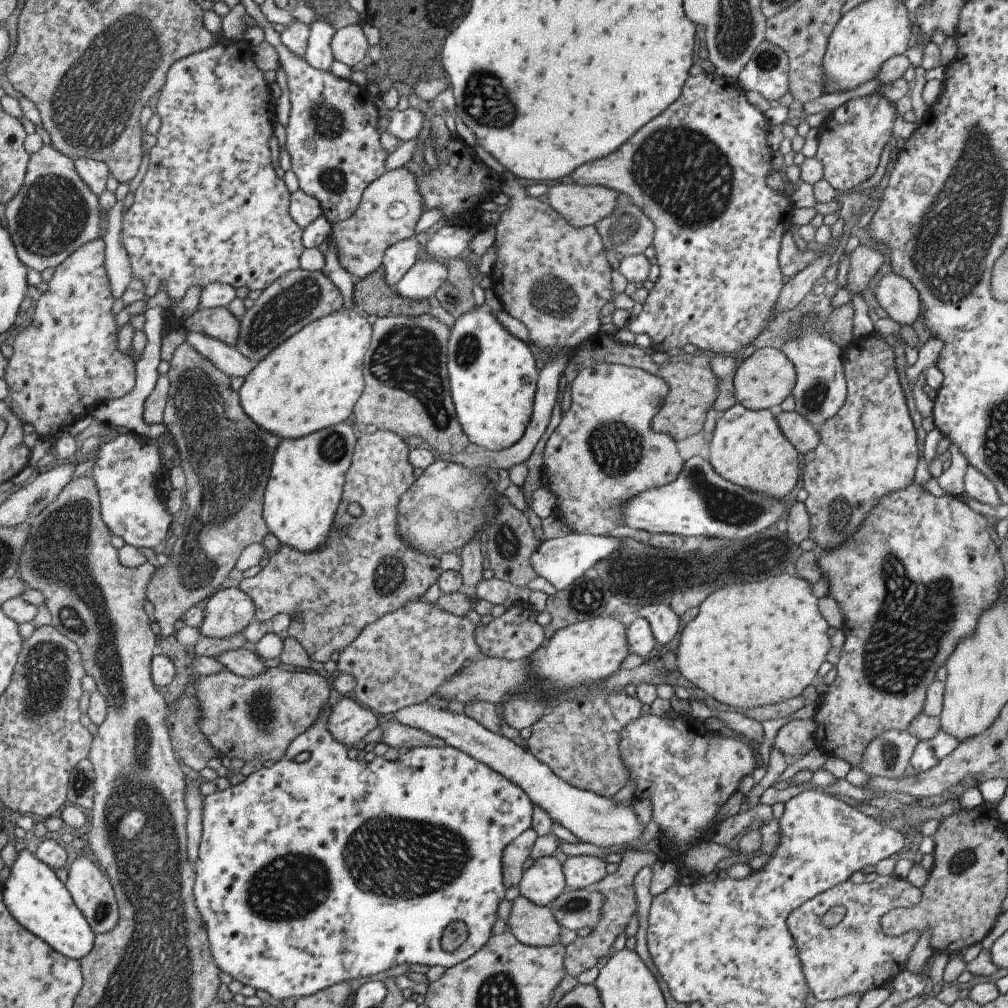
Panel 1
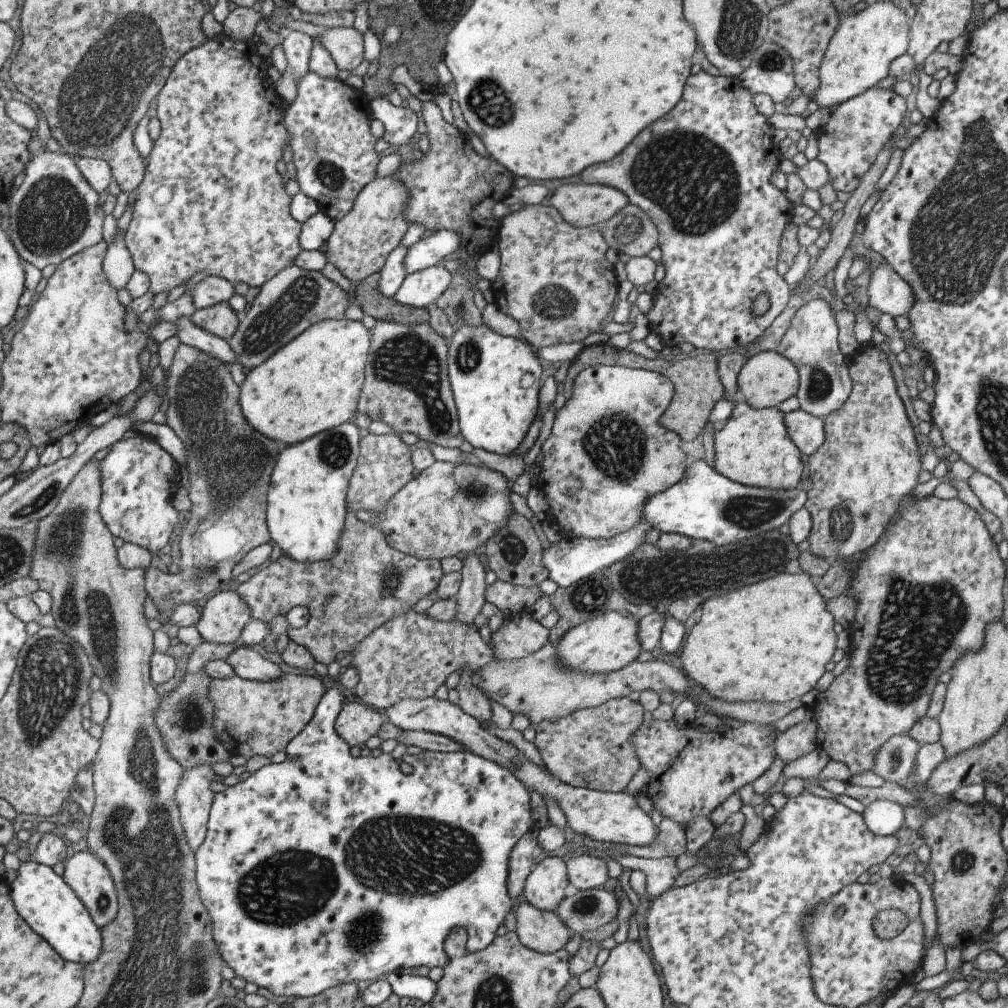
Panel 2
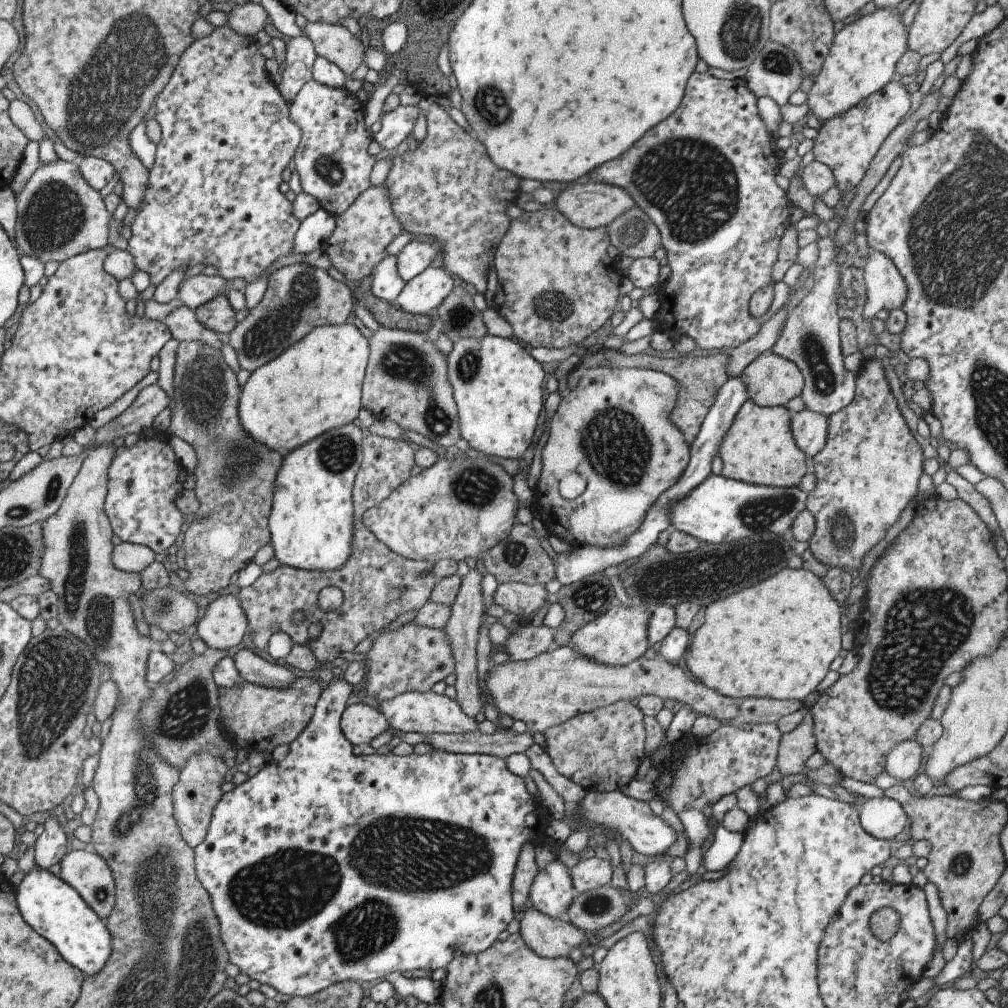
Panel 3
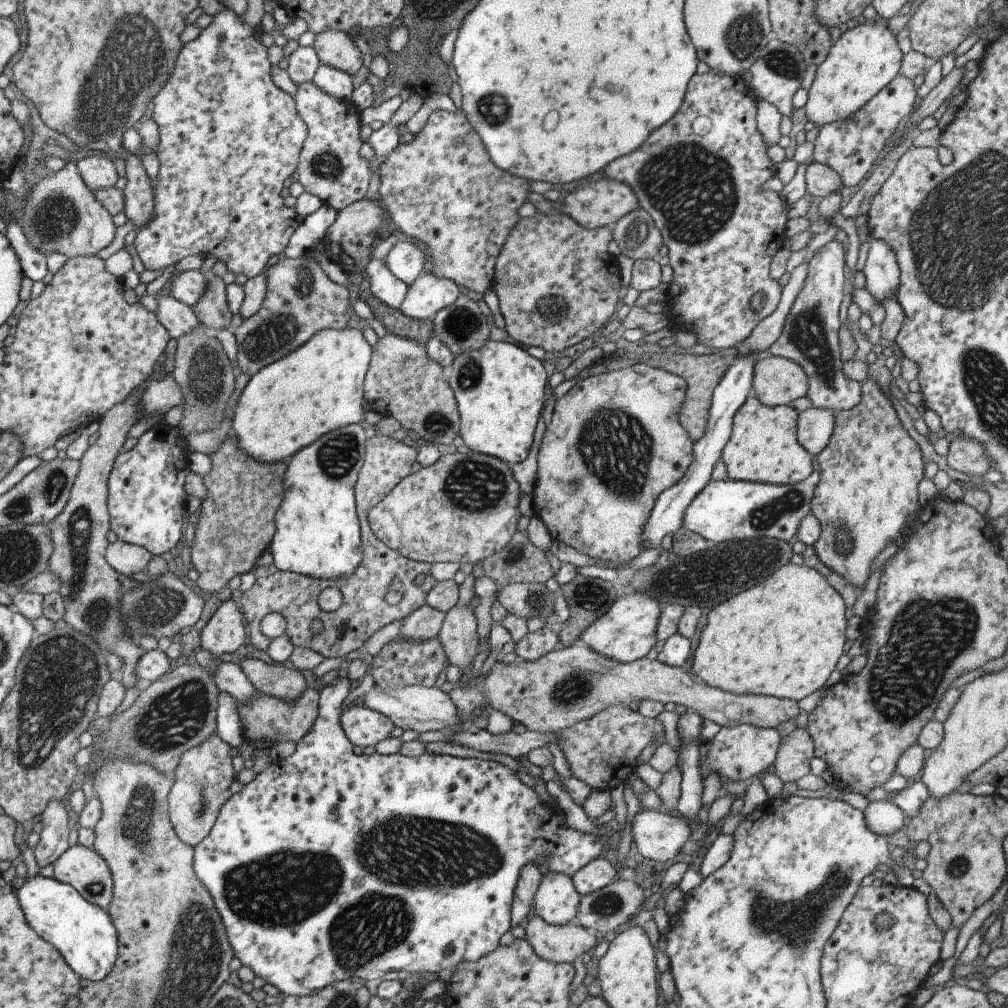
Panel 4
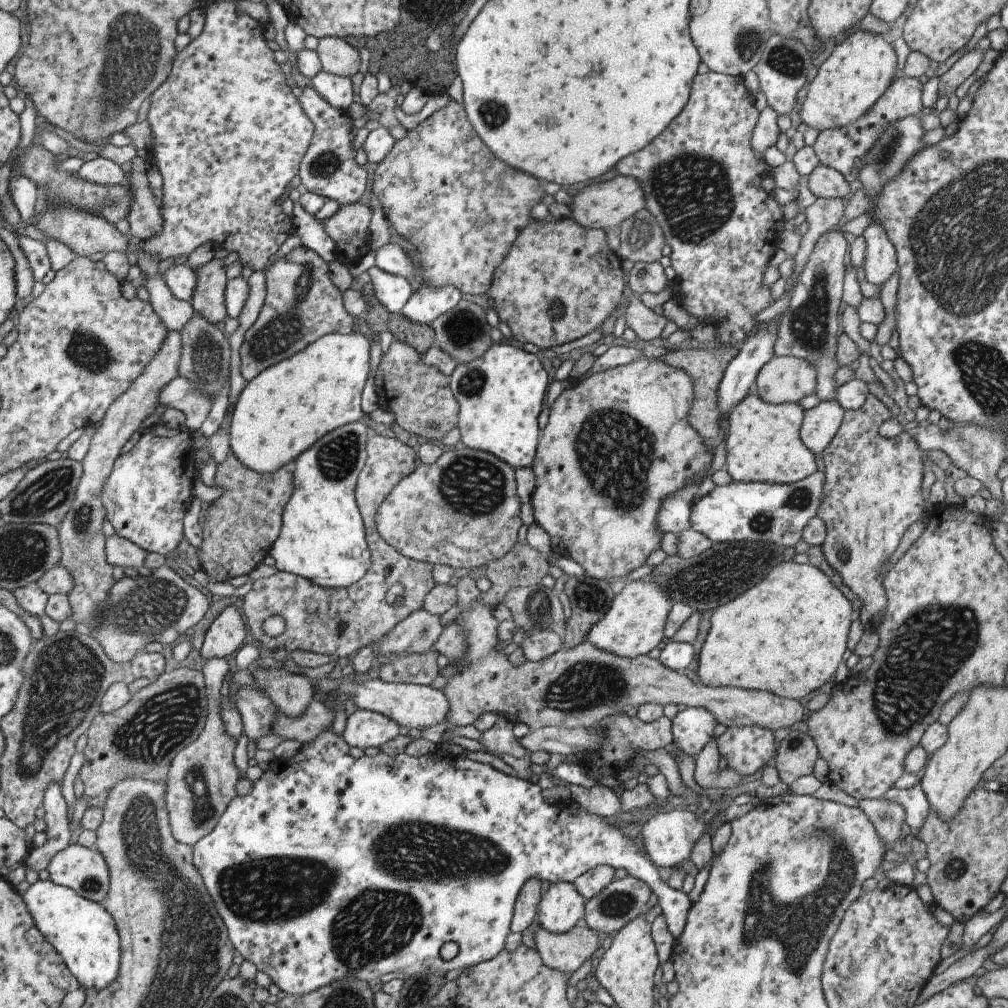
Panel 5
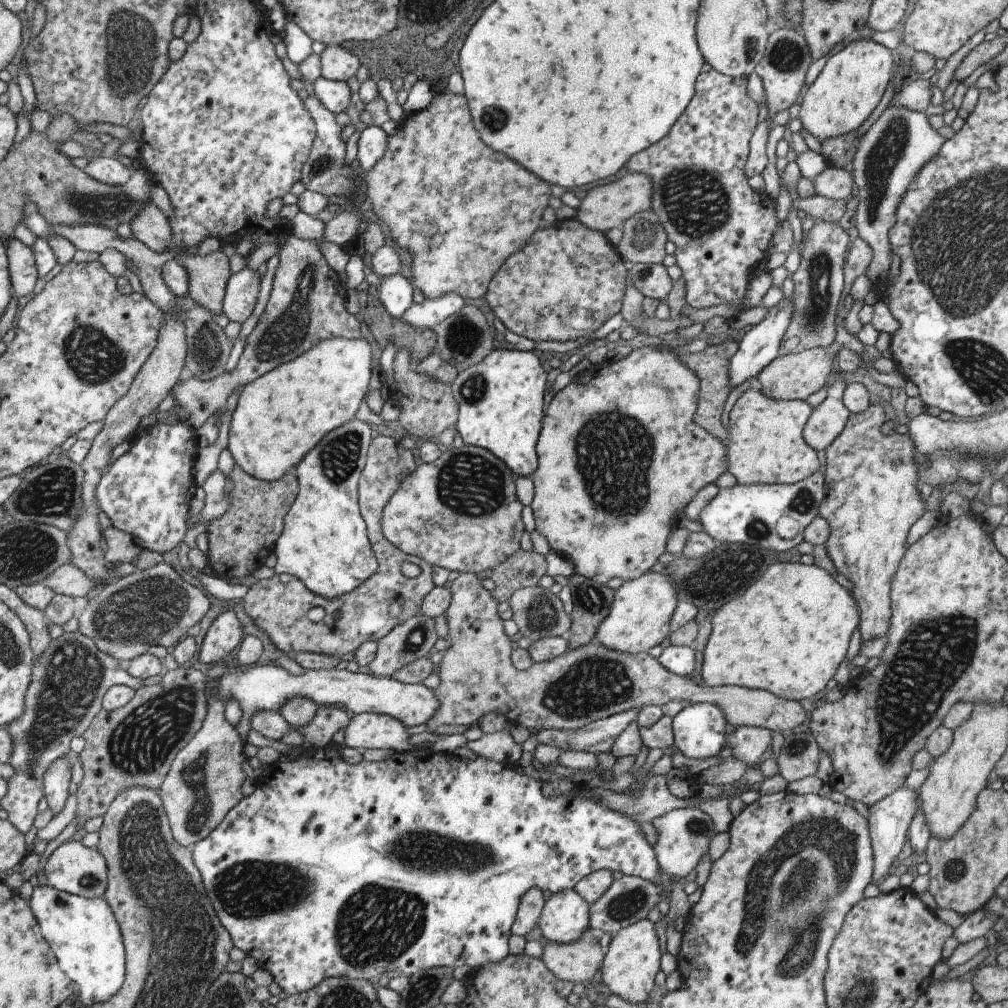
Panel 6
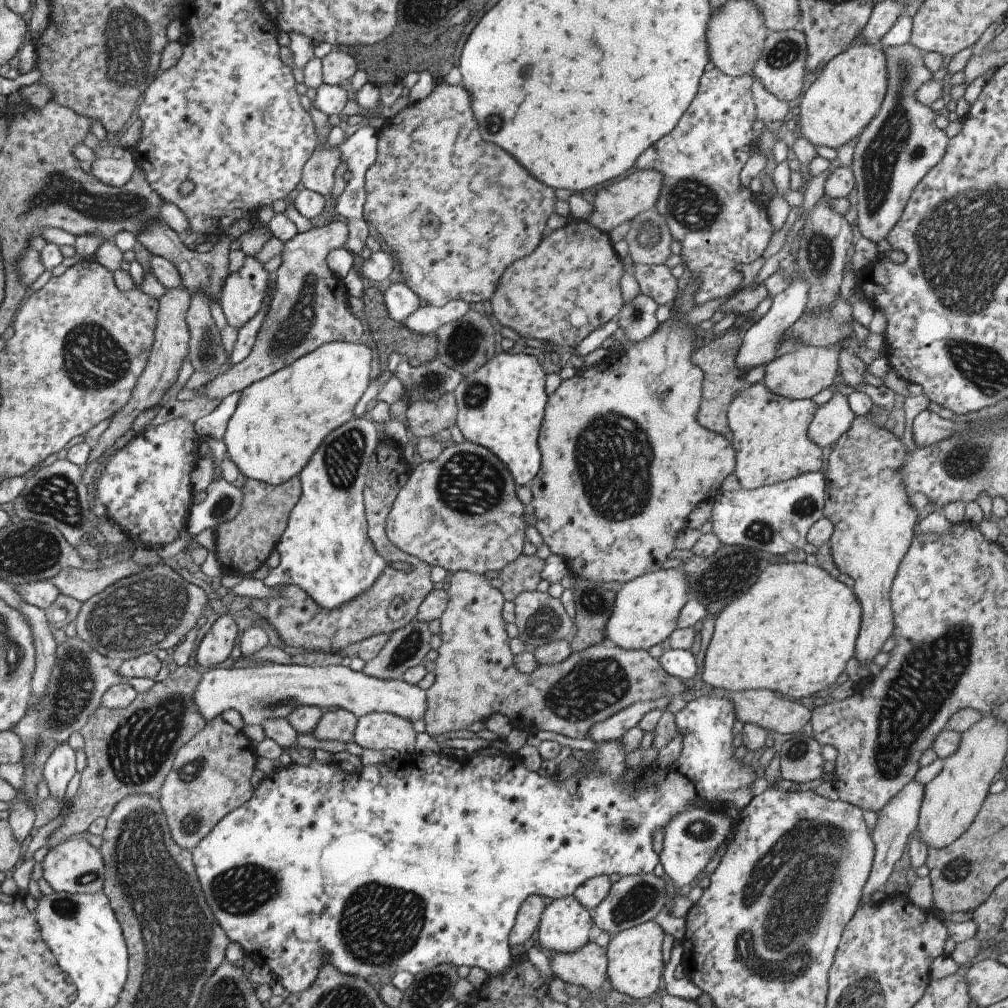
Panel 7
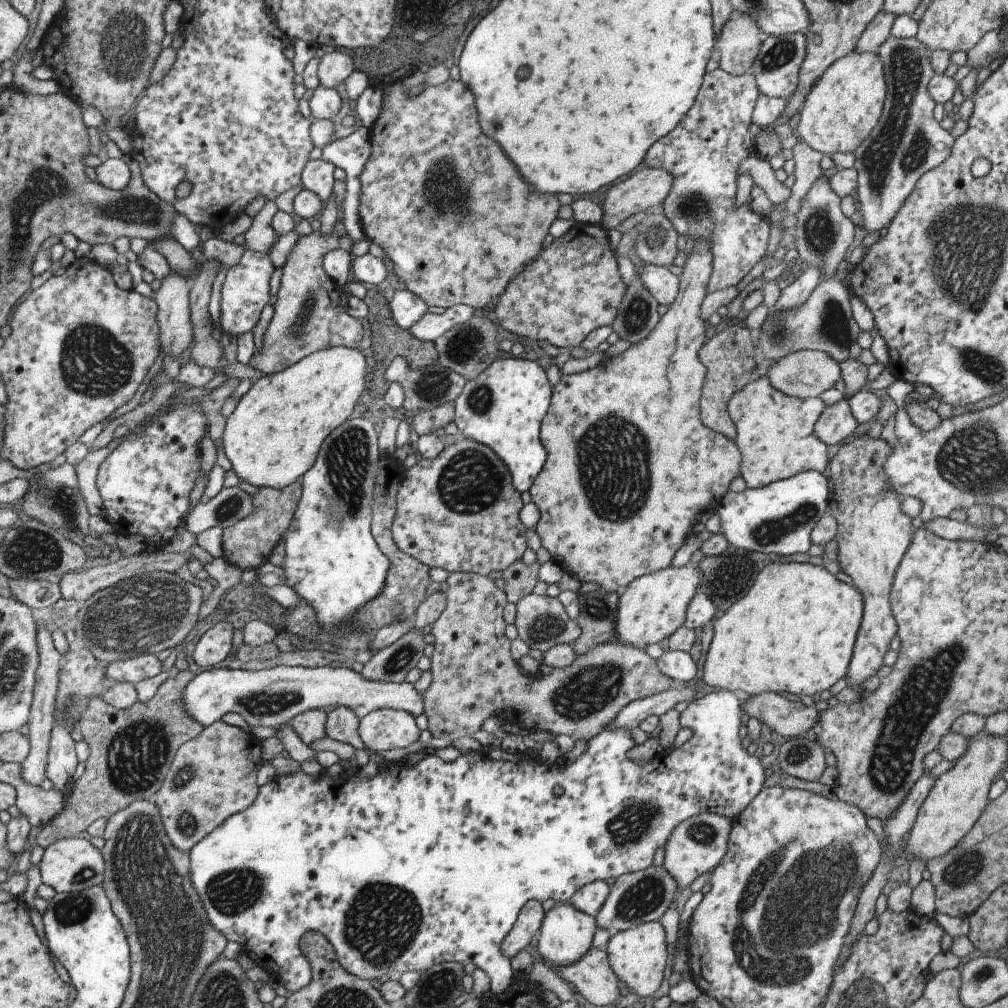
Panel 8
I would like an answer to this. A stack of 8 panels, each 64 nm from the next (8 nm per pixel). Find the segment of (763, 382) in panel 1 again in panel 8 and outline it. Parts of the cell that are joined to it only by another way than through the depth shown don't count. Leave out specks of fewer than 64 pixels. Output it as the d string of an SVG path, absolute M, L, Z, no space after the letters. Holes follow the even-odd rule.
M802 349L792 351L774 363L766 376L776 390L786 396L805 399L819 397L822 392L832 388L840 378L841 368L839 362L827 352L816 349Z

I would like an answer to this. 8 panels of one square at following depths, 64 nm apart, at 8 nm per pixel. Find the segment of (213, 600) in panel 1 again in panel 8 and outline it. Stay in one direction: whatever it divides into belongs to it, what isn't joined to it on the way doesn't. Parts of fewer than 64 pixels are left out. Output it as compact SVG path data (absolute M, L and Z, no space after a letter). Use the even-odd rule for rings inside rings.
M219 621L208 629L193 648L193 660L196 666L211 669L224 665L230 657L232 650L232 635L235 628L228 621Z

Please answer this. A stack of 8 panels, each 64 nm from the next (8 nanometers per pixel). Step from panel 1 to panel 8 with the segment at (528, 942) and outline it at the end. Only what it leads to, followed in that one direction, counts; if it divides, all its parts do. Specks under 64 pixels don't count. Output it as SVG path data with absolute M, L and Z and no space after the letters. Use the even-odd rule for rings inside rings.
M590 947L581 959L560 967L558 973L596 1006L610 1004L619 997L622 984L611 969L607 952L600 948Z

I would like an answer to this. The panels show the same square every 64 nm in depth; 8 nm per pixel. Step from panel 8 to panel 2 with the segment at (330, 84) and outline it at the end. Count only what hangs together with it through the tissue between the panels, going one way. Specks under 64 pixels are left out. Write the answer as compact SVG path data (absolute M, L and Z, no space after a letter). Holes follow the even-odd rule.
M287 16L288 31L299 30L318 39L332 56L339 70L350 71L356 69L364 60L363 35L356 28L334 28L314 26L303 21L294 21L292 16Z

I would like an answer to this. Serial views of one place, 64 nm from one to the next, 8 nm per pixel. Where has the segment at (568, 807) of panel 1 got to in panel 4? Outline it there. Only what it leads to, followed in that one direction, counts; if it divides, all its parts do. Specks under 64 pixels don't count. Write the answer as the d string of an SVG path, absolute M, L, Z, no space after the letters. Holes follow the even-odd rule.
M412 685L397 689L380 691L374 686L365 696L364 705L384 716L402 728L402 730L416 730L416 732L428 732L430 730L444 730L444 728L463 728L464 724L459 717L458 707L451 696L439 688L426 688L420 685ZM640 809L631 821L631 833L636 848L646 859L656 862L672 860L693 829L684 818L664 812Z

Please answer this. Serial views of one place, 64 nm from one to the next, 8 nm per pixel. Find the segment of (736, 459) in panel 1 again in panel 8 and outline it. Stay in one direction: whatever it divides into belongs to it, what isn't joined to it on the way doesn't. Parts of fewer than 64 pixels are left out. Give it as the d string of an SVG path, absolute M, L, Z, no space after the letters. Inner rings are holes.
M767 376L753 379L742 390L735 392L729 400L727 409L734 423L737 437L736 444L741 450L740 474L748 489L759 489L773 482L793 477L806 471L818 471L827 474L828 448L815 435L814 425L820 413L826 408L819 397L799 399L786 396L770 384Z

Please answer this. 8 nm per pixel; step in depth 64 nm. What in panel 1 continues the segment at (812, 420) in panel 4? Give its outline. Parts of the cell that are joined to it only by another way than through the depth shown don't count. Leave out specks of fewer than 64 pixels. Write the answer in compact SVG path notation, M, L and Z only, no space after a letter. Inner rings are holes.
M777 410L778 424L782 434L792 442L792 446L802 455L814 450L820 442L820 430L814 428L806 416L798 412L783 412Z

